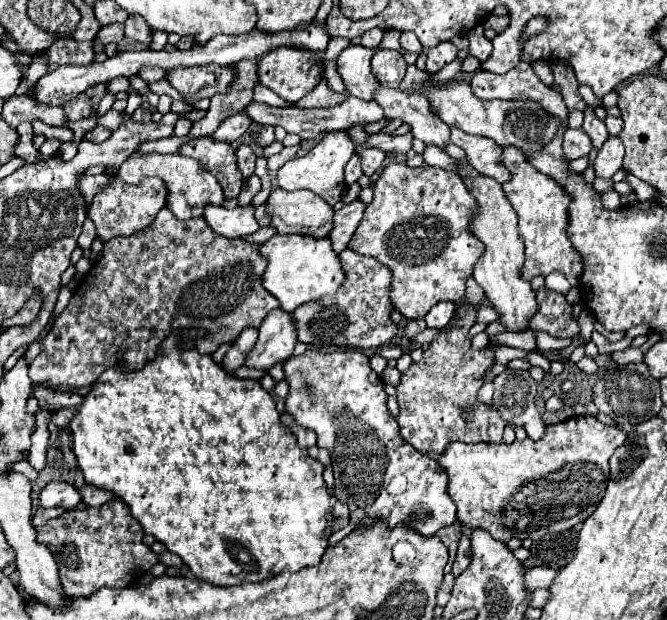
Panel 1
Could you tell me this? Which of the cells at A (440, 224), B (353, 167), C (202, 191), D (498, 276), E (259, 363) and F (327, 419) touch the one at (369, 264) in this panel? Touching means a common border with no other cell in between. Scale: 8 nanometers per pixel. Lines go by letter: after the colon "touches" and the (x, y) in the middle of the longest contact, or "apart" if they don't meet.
A: touches (380, 264)
B: apart
C: apart
D: apart
E: touches (294, 327)
F: touches (352, 348)

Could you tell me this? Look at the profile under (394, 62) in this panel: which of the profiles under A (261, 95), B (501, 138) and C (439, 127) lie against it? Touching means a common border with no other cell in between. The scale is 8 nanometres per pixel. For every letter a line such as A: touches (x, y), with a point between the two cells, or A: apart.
A: apart
B: touches (403, 76)
C: touches (389, 87)

